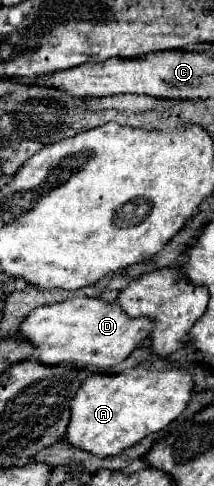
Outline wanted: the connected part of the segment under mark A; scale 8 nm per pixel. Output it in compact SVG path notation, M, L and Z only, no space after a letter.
M138 363L122 373L92 373L72 399L72 415L66 441L98 457L118 455L150 433L170 425L188 405L194 393L194 375L184 367L152 369Z

